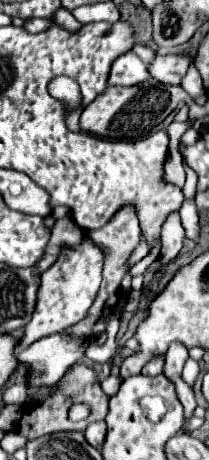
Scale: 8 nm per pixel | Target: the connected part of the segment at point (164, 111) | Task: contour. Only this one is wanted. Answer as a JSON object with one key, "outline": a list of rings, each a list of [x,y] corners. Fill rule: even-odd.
{"outline":[[[146,79],[132,87],[106,87],[90,105],[84,107],[80,121],[82,131],[94,133],[110,141],[138,141],[146,137],[158,123],[170,115],[180,101],[186,99],[186,91],[176,85],[164,85],[156,79]]]}

